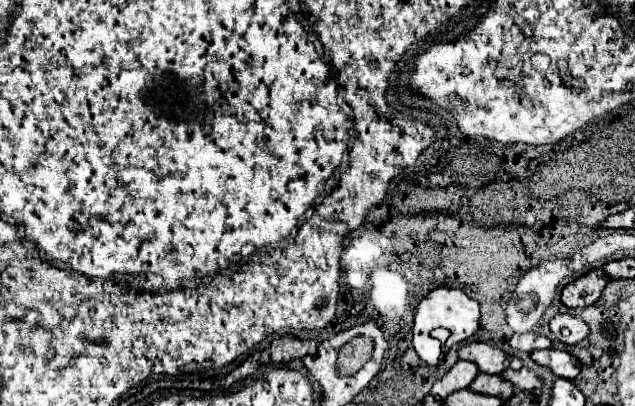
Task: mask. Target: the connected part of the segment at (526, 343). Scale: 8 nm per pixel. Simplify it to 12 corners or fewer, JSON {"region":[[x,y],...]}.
{"region":[[514,334],[510,346],[516,350],[550,348],[550,338],[540,334]]}

